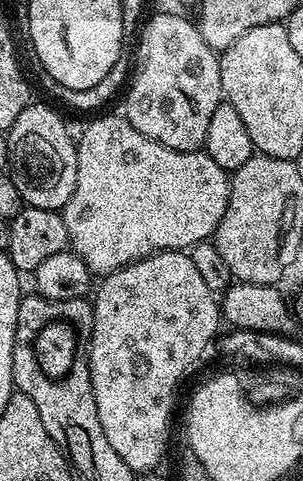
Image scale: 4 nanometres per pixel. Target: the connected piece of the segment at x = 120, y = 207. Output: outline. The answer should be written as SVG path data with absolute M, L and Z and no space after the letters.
M102 114L94 116L96 117L95 120L83 130L82 137L80 135L77 137L76 190L72 190L72 198L68 198L68 202L60 210L64 218L64 226L68 226L69 251L76 253L86 263L91 273L103 277L108 275L109 272L115 272L132 262L151 256L154 252L180 252L193 248L195 244L209 241L213 237L215 230L218 229L220 218L224 216L224 210L228 206L230 176L227 172L220 166L216 166L216 162L212 162L212 158L205 150L181 152L180 150L172 150L168 146L160 146L160 142L140 134L140 130L136 130L136 126L132 126L127 122L125 115L100 115Z

